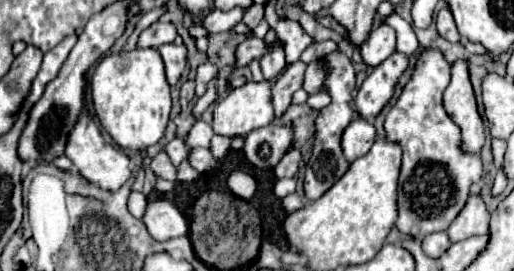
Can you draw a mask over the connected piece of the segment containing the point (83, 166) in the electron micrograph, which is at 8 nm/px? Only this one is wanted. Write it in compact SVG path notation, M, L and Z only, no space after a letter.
M86 112L82 114L82 118L78 120L78 124L74 126L74 130L70 134L70 140L68 140L68 146L66 146L66 156L74 162L74 166L78 168L82 178L86 178L90 184L94 184L102 190L108 190L108 192L120 190L132 176L130 158L122 150L104 142L98 126L94 124L94 120Z

